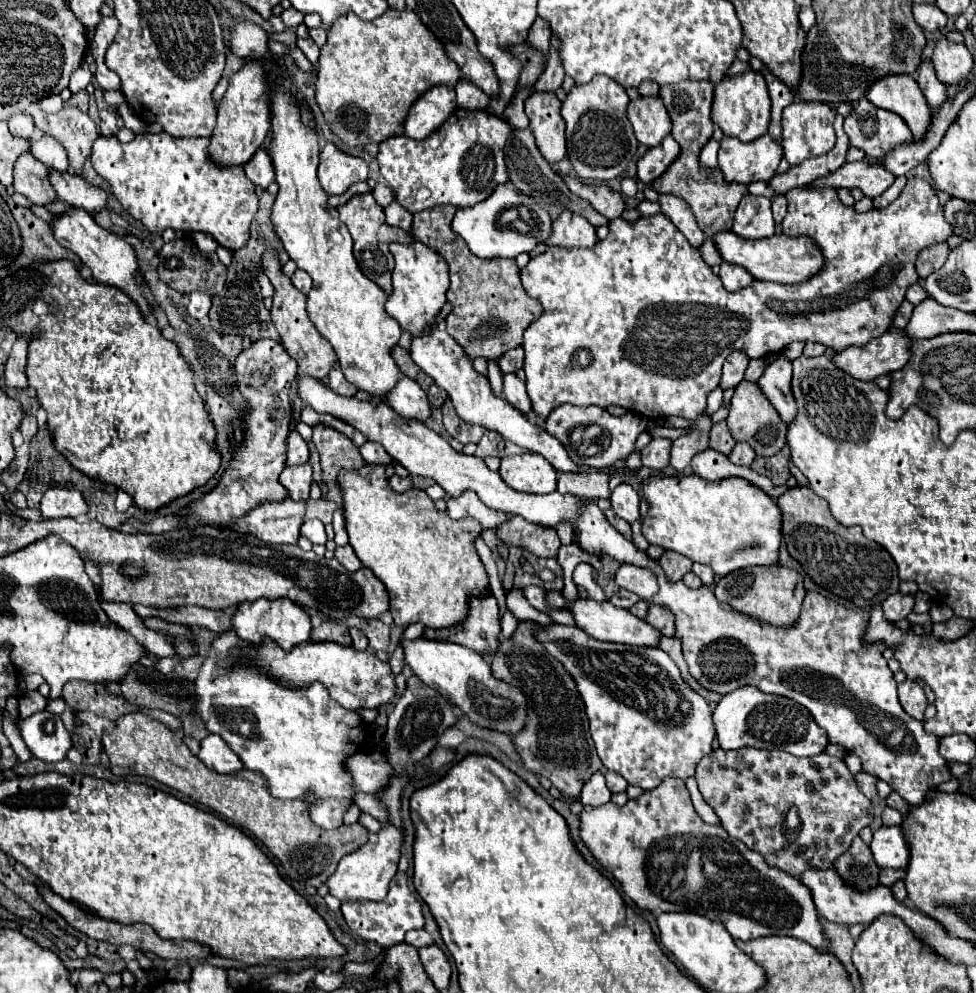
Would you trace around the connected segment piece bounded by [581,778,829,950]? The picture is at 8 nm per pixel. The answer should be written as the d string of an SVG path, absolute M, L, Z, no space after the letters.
M665 778L657 788L643 792L625 806L607 802L603 806L585 806L581 812L581 838L593 856L613 874L623 886L623 892L641 910L661 912L695 912L709 920L721 922L737 940L753 940L759 936L793 936L805 940L817 950L829 950L823 938L819 916L811 892L795 876L769 866L765 858L747 848L737 838L731 838L721 826L709 826L695 812L685 782L679 778Z

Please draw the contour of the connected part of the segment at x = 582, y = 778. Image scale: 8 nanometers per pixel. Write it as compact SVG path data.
M527 620L523 624L519 624L517 632L509 638L509 640L503 640L501 646L499 646L499 652L495 654L493 662L491 662L491 670L493 670L493 676L499 678L499 680L505 680L507 684L513 684L517 686L525 696L527 696L527 704L529 704L529 710L527 710L527 726L517 734L513 736L513 742L515 742L515 748L525 764L525 768L529 772L535 772L539 776L545 776L551 780L551 784L555 788L561 790L563 796L567 798L573 798L573 796L579 796L581 794L581 788L583 784L603 766L599 756L595 754L595 746L591 742L591 734L589 734L589 726L587 726L587 716L585 716L585 706L583 706L583 700L575 688L575 682L573 678L563 670L563 666L559 662L555 662L555 658L551 658L541 644L537 644L533 640L533 630L535 630L535 622Z

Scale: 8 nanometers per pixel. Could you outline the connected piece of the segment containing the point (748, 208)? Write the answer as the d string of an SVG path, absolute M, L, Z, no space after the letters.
M745 196L735 212L733 232L741 238L769 238L775 234L771 200L765 196Z

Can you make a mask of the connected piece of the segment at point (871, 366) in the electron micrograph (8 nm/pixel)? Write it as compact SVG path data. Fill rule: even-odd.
M901 330L873 338L865 346L851 346L833 356L833 362L857 380L875 380L901 370L911 358L911 338Z

